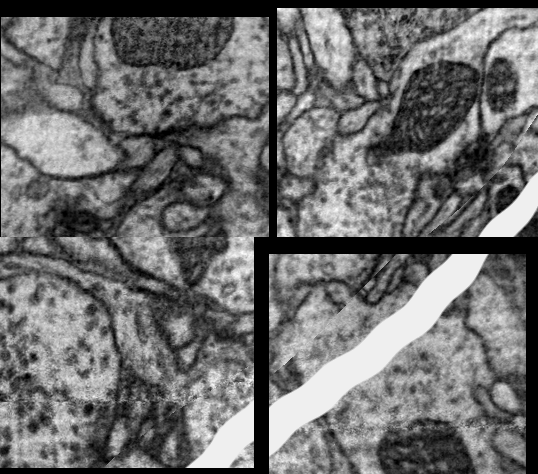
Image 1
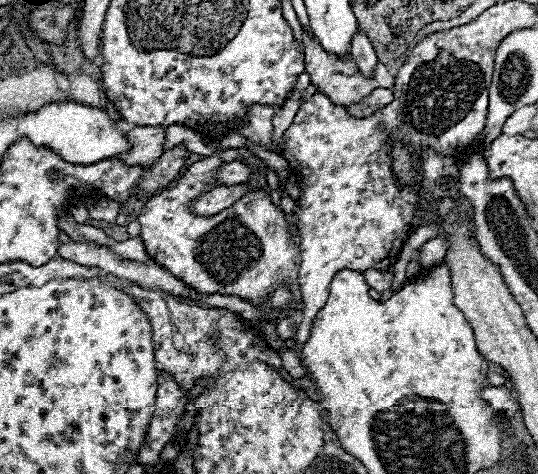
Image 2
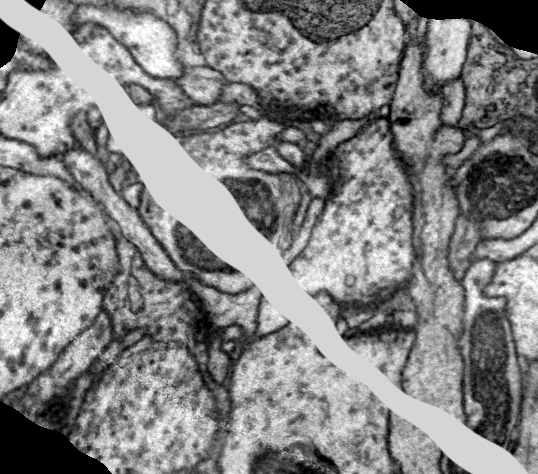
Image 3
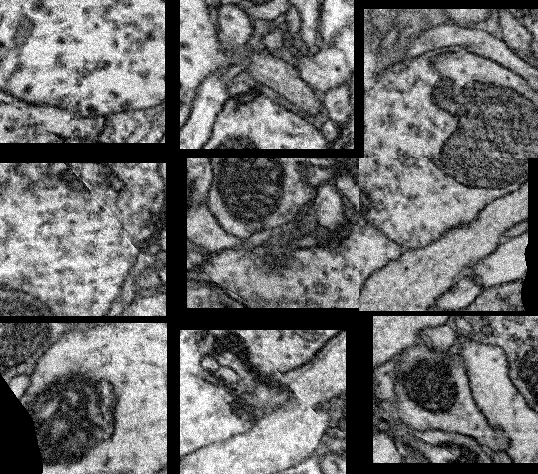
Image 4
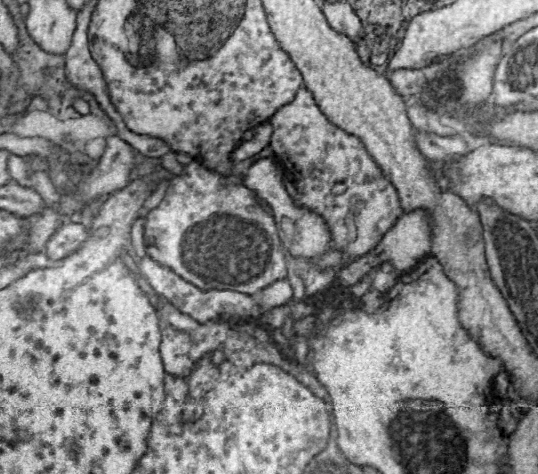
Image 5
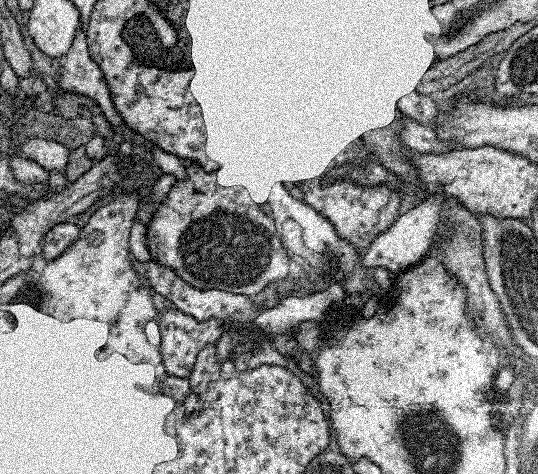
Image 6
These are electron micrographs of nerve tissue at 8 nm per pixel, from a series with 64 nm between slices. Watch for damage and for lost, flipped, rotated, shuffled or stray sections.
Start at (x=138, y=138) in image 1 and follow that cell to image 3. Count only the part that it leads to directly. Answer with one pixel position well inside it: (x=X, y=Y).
(x=201, y=85)

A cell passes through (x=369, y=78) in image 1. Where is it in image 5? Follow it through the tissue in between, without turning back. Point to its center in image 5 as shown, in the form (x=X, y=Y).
(x=339, y=14)

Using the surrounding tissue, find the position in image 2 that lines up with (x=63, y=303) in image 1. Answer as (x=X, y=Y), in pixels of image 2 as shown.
(x=100, y=314)

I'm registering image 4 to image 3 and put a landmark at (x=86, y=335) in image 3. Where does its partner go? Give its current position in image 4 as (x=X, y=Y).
(x=77, y=115)

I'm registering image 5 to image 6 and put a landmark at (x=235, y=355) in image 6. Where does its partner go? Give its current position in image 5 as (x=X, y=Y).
(x=235, y=355)

